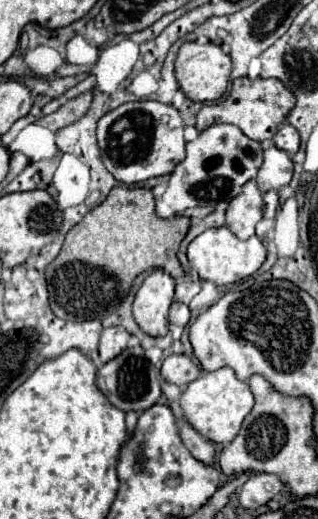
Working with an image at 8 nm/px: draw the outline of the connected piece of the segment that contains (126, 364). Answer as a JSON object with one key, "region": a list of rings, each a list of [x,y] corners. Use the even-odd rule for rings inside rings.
{"region":[[[134,346],[134,348],[126,348],[122,354],[118,354],[114,360],[106,362],[98,374],[96,374],[96,386],[102,390],[102,394],[122,412],[142,412],[152,408],[154,404],[158,404],[162,390],[160,390],[160,382],[158,382],[158,374],[154,370],[154,366],[146,360],[142,346]]]}

